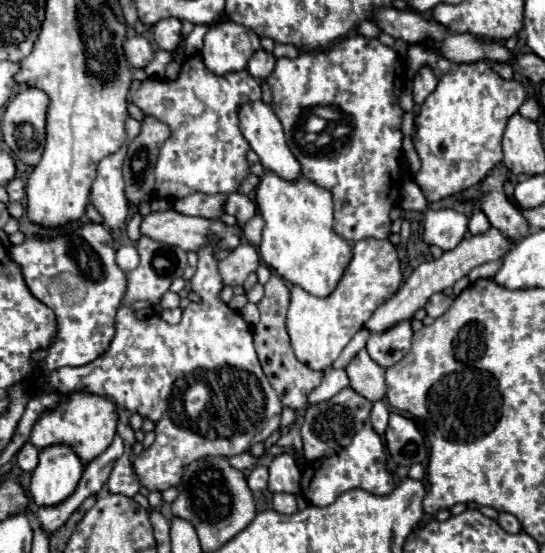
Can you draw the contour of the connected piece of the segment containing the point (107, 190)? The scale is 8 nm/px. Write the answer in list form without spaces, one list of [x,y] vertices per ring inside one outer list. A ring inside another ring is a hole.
[[[126,118],[126,144],[112,156],[100,160],[96,178],[90,190],[90,204],[104,216],[104,224],[110,230],[118,230],[126,226],[126,218],[130,214],[130,202],[124,192],[124,178],[122,178],[122,160],[126,148],[134,136],[140,132],[140,122],[134,118]]]

